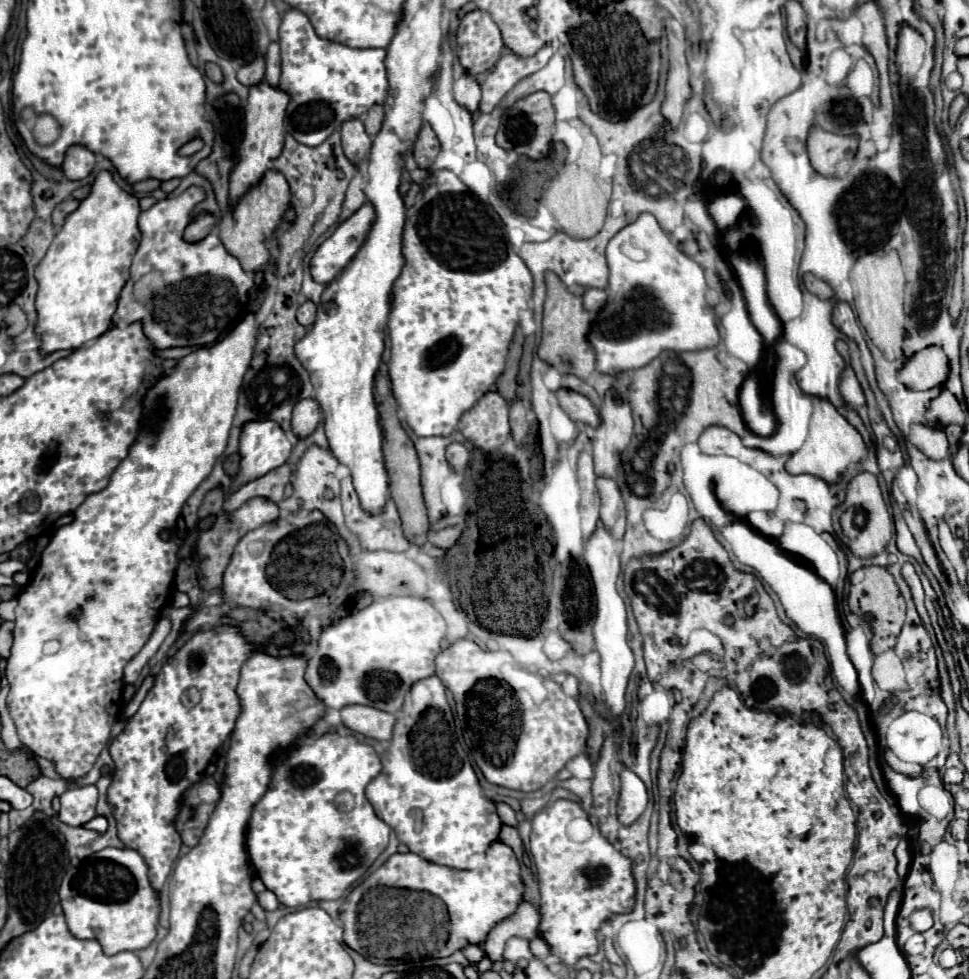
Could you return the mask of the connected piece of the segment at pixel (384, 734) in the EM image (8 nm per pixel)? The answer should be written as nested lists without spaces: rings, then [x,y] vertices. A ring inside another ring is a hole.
[[[345,706],[341,710],[341,720],[349,730],[359,732],[363,736],[375,740],[391,740],[393,724],[397,718],[395,714],[371,706]]]

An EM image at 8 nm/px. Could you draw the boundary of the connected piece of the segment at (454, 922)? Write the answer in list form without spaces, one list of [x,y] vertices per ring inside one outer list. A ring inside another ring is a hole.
[[[493,842],[489,848],[489,856],[487,862],[481,868],[475,870],[453,870],[447,866],[439,866],[439,864],[431,864],[423,858],[419,858],[413,852],[407,854],[393,854],[381,868],[377,868],[373,874],[369,874],[359,886],[355,886],[349,896],[345,898],[345,902],[341,904],[339,910],[339,918],[343,920],[343,940],[349,948],[363,952],[359,940],[357,940],[357,932],[355,932],[355,920],[357,920],[357,904],[361,900],[361,896],[377,886],[393,886],[393,888],[411,888],[411,890],[425,890],[431,892],[435,896],[439,896],[449,910],[449,920],[451,920],[451,932],[449,932],[449,940],[447,940],[447,956],[453,954],[455,950],[461,948],[461,944],[479,944],[487,938],[489,930],[503,918],[507,918],[509,914],[513,914],[517,910],[517,906],[523,902],[523,882],[521,882],[521,872],[519,872],[519,862],[513,854],[513,850],[509,846],[505,846],[503,842]]]

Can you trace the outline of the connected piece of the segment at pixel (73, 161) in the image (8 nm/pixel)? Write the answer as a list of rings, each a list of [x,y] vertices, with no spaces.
[[[71,146],[65,154],[65,162],[63,162],[63,174],[69,180],[83,180],[91,174],[95,166],[95,154],[83,146]]]

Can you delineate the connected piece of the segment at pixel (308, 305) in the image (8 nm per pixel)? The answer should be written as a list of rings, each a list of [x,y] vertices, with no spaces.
[[[307,300],[307,302],[301,304],[299,310],[297,310],[297,322],[299,322],[301,326],[305,326],[305,328],[311,328],[311,326],[313,326],[313,320],[315,320],[315,312],[317,312],[315,304]]]

